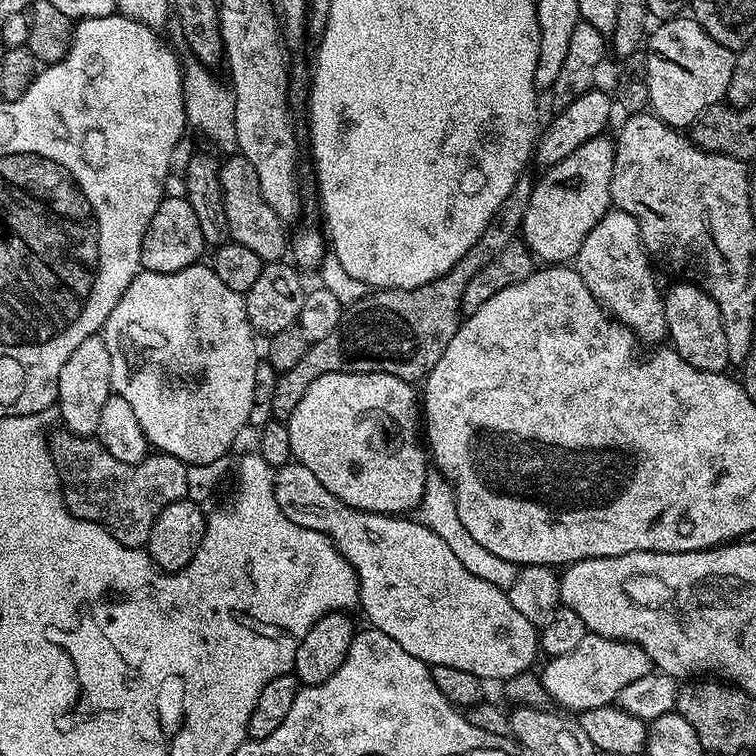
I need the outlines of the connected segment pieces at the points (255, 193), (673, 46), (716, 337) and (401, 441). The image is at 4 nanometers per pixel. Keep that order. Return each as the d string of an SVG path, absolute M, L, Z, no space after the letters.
M229 155L220 165L220 185L224 191L224 213L229 237L235 243L254 250L254 254L258 254L258 258L266 262L283 261L289 251L290 240L287 235L284 237L285 225L278 218L278 214L274 214L266 198L262 198L254 165L242 155Z
M691 15L657 23L646 40L648 85L651 111L661 122L677 130L691 129L707 108L727 97L730 74L734 74L736 52L714 42L710 34Z
M679 282L663 293L664 313L668 327L667 339L676 353L690 366L707 372L724 372L730 361L726 354L726 330L722 326L722 314L714 298L691 282Z
M331 372L322 374L322 378L310 385L310 390L302 394L302 402L294 406L294 410L287 418L288 429L290 430L290 450L292 451L292 460L306 466L314 474L318 481L322 482L326 490L334 494L334 497L340 499L346 504L360 512L376 512L387 514L408 514L411 510L419 509L420 499L424 496L424 488L428 484L430 475L430 460L426 455L425 445L422 443L422 408L418 403L418 392L416 392L411 383L402 378L394 378L394 374L385 372Z

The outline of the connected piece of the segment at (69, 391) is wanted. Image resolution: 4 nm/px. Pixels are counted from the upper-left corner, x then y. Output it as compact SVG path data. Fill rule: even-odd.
M97 334L86 338L70 358L66 358L66 366L62 366L62 374L58 378L58 409L60 420L67 431L75 436L95 437L98 422L102 416L102 406L109 396L113 395L110 378L110 350L106 350L103 335Z

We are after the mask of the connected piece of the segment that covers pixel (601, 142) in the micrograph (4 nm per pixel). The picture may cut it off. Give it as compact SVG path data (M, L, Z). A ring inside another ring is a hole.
M607 135L596 136L547 169L540 181L535 181L524 215L522 242L537 261L548 266L564 266L575 261L586 234L613 207L610 182L615 153L616 145Z

